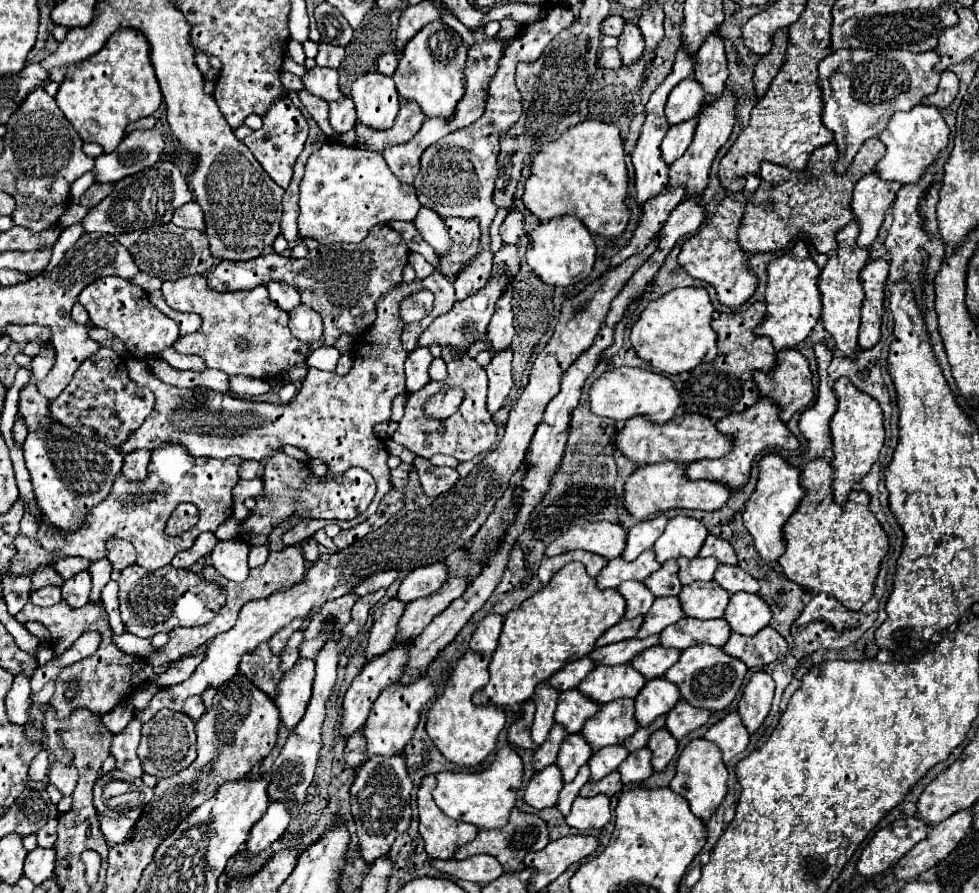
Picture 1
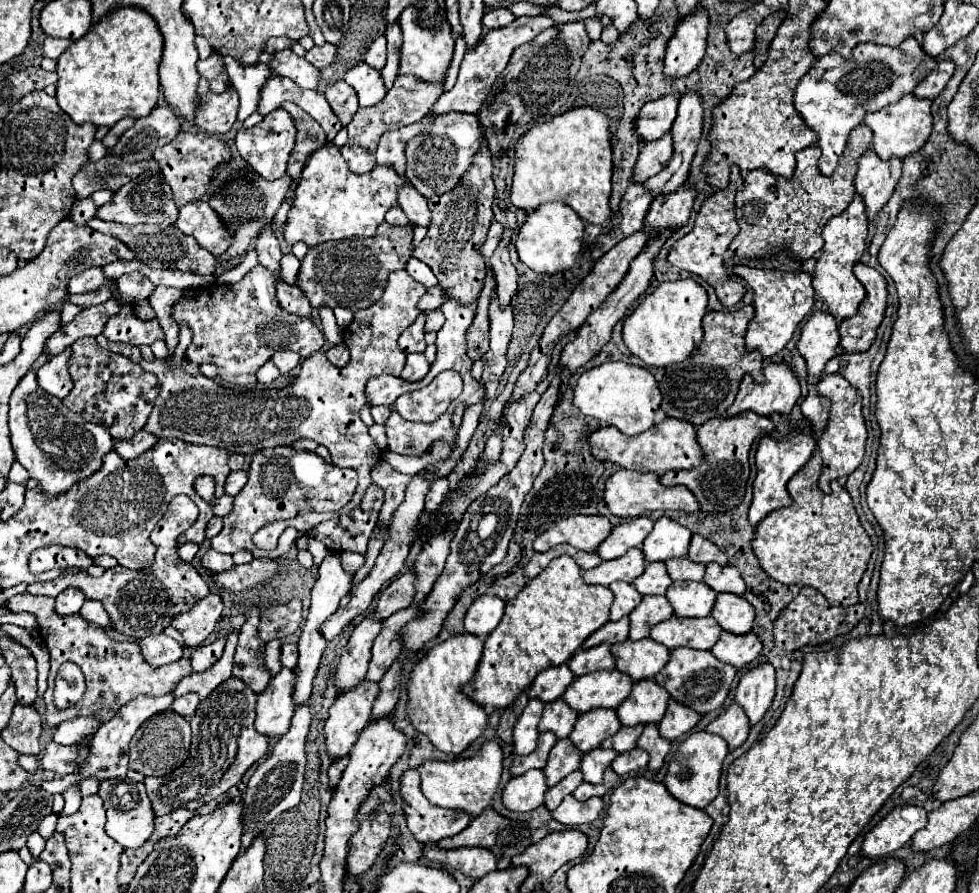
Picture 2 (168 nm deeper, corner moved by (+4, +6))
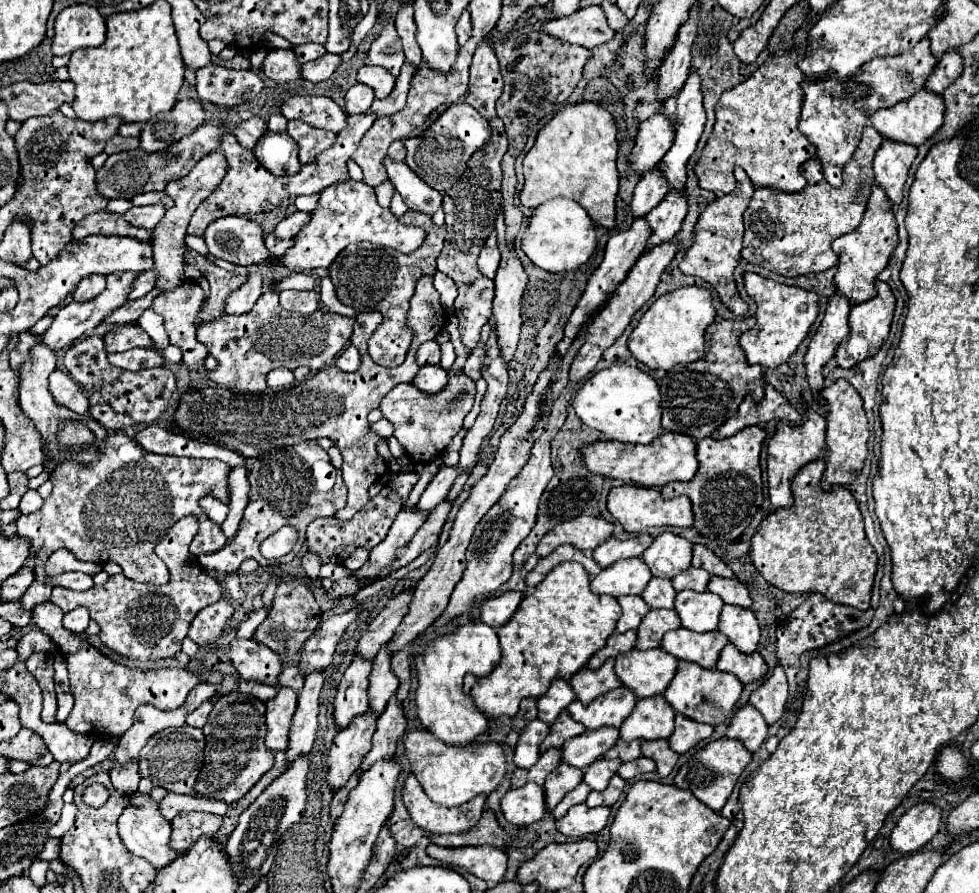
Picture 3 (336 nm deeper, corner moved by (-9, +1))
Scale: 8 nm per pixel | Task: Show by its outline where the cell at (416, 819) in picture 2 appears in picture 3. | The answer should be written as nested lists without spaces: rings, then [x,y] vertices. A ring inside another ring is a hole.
[[[408,774],[402,788],[404,806],[410,812],[410,818],[416,826],[420,826],[428,834],[462,834],[468,832],[482,816],[482,808],[486,802],[484,794],[478,794],[466,804],[446,808],[432,802],[414,774]]]

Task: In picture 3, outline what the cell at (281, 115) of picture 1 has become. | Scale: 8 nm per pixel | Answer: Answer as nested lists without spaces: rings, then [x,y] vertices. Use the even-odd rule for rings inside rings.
[[[266,132],[258,140],[254,154],[256,154],[258,162],[272,174],[288,176],[288,174],[296,174],[300,170],[298,146],[290,138],[290,134]]]

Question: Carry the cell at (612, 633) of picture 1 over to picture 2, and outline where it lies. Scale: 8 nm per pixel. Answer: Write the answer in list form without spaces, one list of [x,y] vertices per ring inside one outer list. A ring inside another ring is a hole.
[[[621,617],[619,621],[607,621],[601,629],[597,629],[593,635],[589,635],[583,643],[583,649],[595,647],[599,643],[619,643],[625,641],[629,633],[629,617]]]

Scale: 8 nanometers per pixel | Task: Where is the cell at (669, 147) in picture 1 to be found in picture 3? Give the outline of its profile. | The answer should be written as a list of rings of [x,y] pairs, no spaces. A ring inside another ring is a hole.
[[[654,168],[654,172],[648,172],[642,176],[634,190],[634,198],[630,202],[630,210],[634,218],[644,218],[652,208],[656,208],[664,196],[668,194],[668,184],[664,178],[660,178],[660,168]]]

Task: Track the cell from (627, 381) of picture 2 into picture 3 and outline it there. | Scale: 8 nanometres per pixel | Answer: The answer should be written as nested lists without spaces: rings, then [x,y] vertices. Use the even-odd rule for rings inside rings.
[[[616,364],[596,372],[592,378],[584,382],[584,386],[574,396],[574,412],[576,416],[590,428],[598,430],[600,440],[616,440],[628,444],[650,444],[654,438],[662,434],[660,426],[660,392],[654,378],[644,374],[642,370]]]

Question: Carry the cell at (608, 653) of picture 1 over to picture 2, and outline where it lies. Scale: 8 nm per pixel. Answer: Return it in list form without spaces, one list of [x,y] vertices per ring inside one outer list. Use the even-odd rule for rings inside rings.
[[[601,643],[591,649],[579,649],[571,659],[569,659],[569,669],[573,669],[575,677],[593,673],[599,669],[615,669],[615,657],[611,655],[611,643]]]

